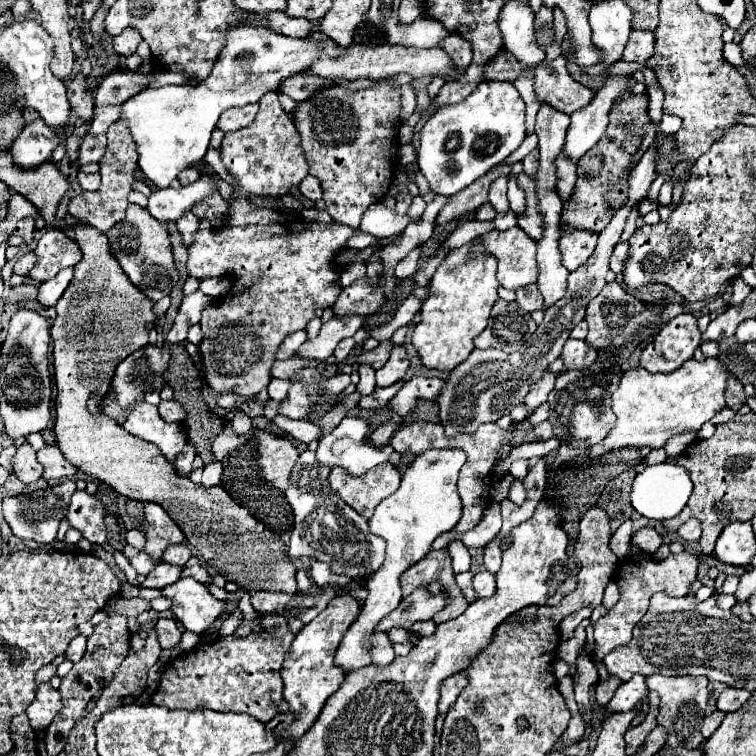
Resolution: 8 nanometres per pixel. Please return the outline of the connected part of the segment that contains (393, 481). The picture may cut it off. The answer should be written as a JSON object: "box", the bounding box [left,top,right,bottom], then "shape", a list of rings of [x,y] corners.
{"box":[328,463,400,521],"shape":[[[382,463],[362,477],[350,477],[344,469],[334,469],[328,483],[342,501],[368,521],[384,495],[392,495],[400,487],[400,473],[392,463]]]}

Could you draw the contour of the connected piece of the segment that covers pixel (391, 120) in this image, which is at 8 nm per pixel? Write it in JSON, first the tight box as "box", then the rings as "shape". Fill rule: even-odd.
{"box":[292,79,400,229],"shape":[[[388,79],[378,81],[372,87],[350,91],[342,85],[330,85],[318,89],[310,99],[300,101],[296,111],[292,113],[292,121],[302,137],[302,149],[310,167],[310,175],[318,177],[326,211],[332,221],[344,223],[352,229],[358,229],[360,217],[368,205],[382,201],[392,181],[392,173],[396,167],[396,131],[400,115],[400,87]]]}

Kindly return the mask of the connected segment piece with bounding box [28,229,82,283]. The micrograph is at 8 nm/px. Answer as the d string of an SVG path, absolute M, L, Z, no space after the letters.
M48 229L36 245L36 255L38 263L28 275L38 283L52 279L64 267L74 267L82 259L76 241L62 229Z

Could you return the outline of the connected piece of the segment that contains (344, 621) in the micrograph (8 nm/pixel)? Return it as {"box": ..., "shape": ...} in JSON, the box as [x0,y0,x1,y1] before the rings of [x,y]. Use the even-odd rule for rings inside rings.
{"box":[280,595,362,739],"shape":[[[338,595],[328,603],[328,607],[322,613],[318,613],[308,625],[304,625],[296,635],[296,639],[292,641],[290,651],[286,653],[280,669],[280,675],[284,679],[284,699],[290,703],[290,711],[296,715],[294,727],[288,727],[284,731],[286,737],[290,739],[302,737],[308,731],[306,727],[314,725],[314,721],[318,719],[326,699],[340,689],[346,673],[344,669],[338,669],[338,665],[334,665],[334,653],[340,645],[340,639],[358,617],[360,607],[362,603],[356,597]],[[298,727],[304,727],[304,729],[298,729]]]}

